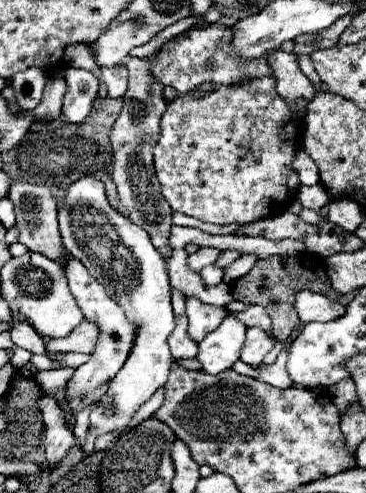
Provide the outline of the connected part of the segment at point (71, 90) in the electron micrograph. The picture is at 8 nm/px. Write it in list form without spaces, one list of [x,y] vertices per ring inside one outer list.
[[[70,67],[66,71],[66,85],[68,91],[62,101],[62,115],[70,123],[84,121],[98,95],[98,79],[90,71]]]

